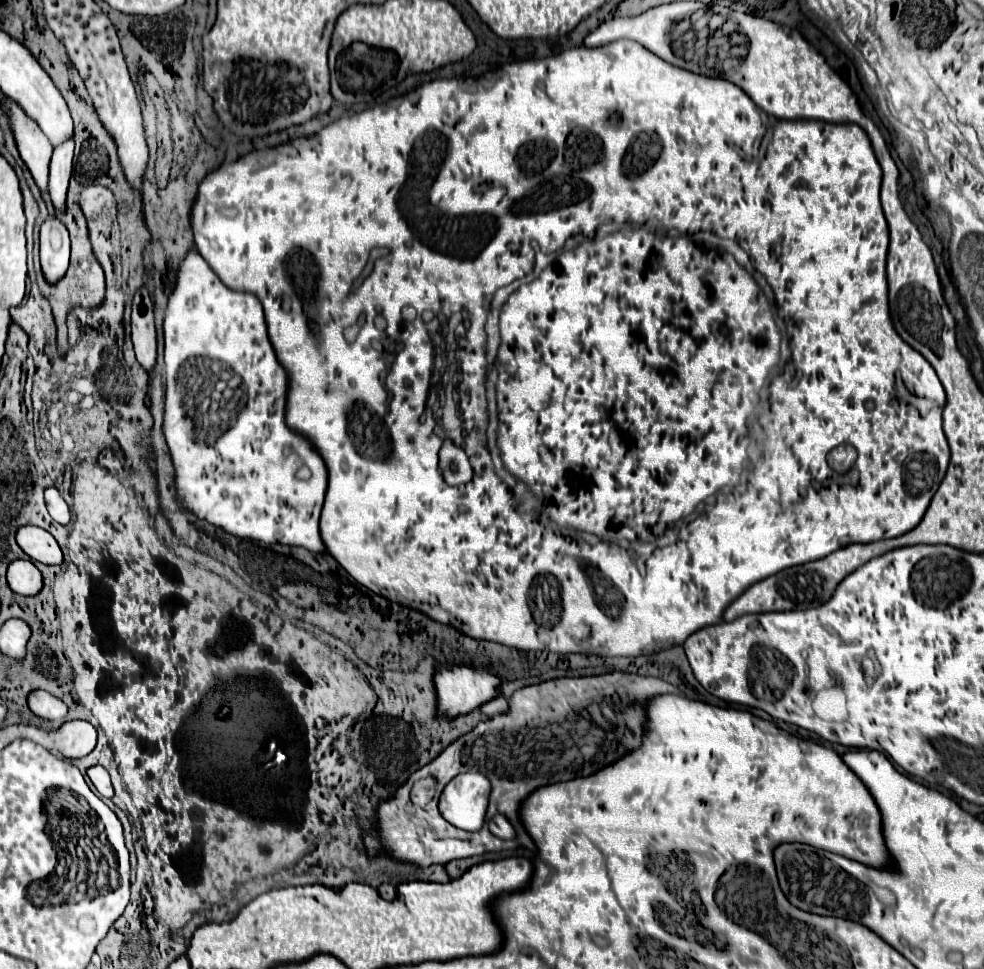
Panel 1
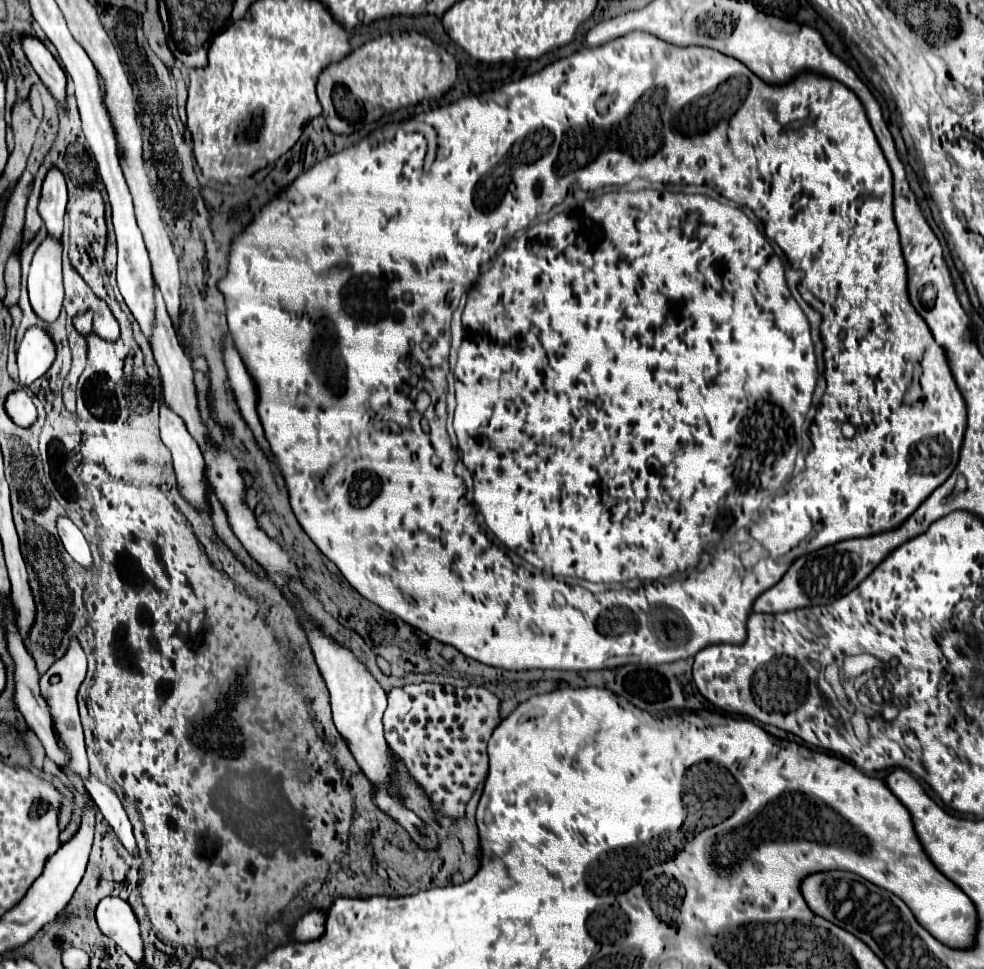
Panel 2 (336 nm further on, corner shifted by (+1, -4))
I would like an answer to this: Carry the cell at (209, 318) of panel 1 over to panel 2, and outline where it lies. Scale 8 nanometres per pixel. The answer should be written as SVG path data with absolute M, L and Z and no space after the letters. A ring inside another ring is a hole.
M227 336L225 342L225 368L227 368L227 378L229 378L229 384L233 388L233 394L235 394L235 400L241 408L241 416L243 420L249 424L249 428L253 430L255 434L255 440L257 444L267 452L269 452L269 444L265 442L265 436L263 436L263 428L261 428L261 422L259 422L259 416L257 416L257 390L255 390L255 382L253 378L249 376L243 360L239 358L231 338Z

